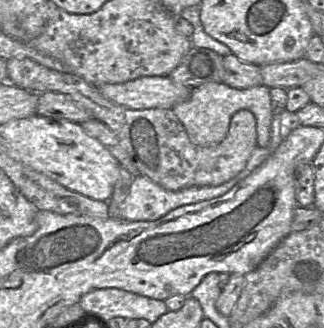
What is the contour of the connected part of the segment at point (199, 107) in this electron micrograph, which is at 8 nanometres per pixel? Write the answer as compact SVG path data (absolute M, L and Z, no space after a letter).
M208 82L191 88L189 99L176 104L172 110L181 121L190 141L198 146L214 146L222 142L229 130L232 116L241 109L251 111L256 118L257 146L267 147L271 137L273 111L270 88L264 84L248 89L236 89L224 83Z

